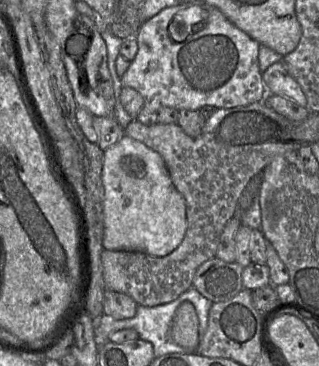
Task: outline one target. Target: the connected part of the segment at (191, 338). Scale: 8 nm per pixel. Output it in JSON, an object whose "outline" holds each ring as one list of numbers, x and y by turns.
{"outline":[[185,301,177,308,170,325,169,336,175,344,187,350,197,350,199,323,191,302]]}

